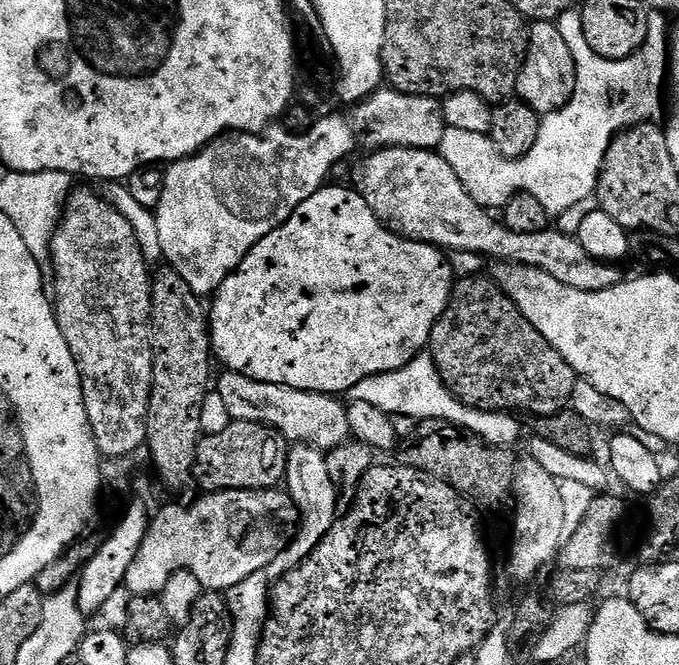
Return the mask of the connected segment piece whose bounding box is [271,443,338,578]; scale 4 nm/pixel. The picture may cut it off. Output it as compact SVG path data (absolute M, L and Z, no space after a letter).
M293 443L288 449L288 464L283 483L300 515L300 526L296 529L296 537L288 549L278 554L272 564L271 571L280 578L288 572L293 572L324 541L326 534L338 519L338 493L334 482L330 482L330 474L326 471L326 455L321 449L313 448L310 444Z

